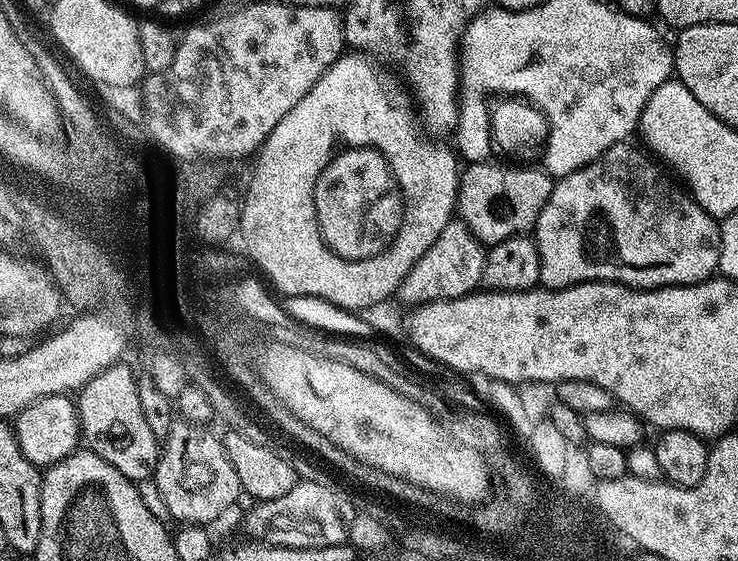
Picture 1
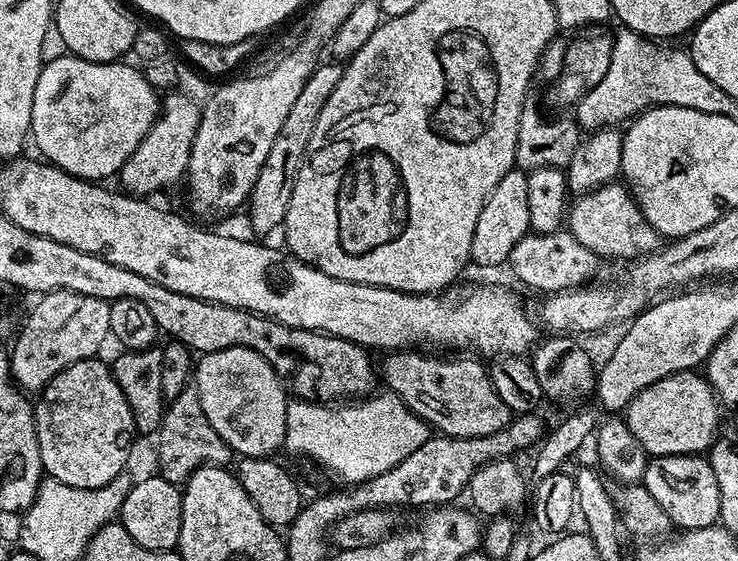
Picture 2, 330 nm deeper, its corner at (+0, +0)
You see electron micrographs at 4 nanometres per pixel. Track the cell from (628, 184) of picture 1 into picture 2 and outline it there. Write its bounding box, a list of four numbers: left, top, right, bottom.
[566,182,662,262]

